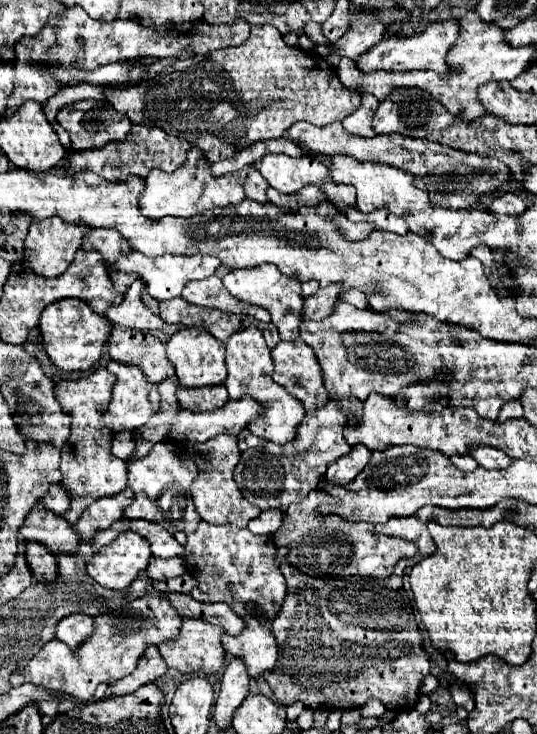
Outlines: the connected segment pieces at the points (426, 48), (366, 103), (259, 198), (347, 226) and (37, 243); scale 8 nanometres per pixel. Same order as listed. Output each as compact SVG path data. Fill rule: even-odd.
M449 18L441 22L429 24L421 34L413 38L387 38L375 44L371 50L367 50L359 60L357 66L363 72L371 70L389 70L389 72L399 72L399 70L433 70L439 76L449 76L453 74L451 66L445 62L447 52L453 48L453 44L459 38L459 20Z
M361 94L361 106L343 120L343 128L349 134L373 136L375 130L371 126L371 120L373 120L373 114L375 114L377 106L379 106L379 100L373 94Z
M255 170L255 172L249 172L247 180L245 180L245 196L255 200L255 202L267 202L267 196L265 192L259 192L259 186L263 186L263 180L261 180L261 174Z
M343 214L339 216L339 228L345 232L349 240L361 240L363 236L369 236L369 232L375 230L373 224L353 224Z
M51 216L51 218L45 218L41 222L33 222L29 226L29 234L25 238L25 260L27 260L27 264L31 264L31 268L41 276L47 276L47 278L49 276L61 276L69 268L73 254L83 244L83 238L89 230L91 230L91 226L87 226L83 222L67 224L59 216Z

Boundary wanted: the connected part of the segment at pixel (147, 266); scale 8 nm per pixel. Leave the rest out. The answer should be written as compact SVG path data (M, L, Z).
M129 250L129 252L123 252L115 260L115 264L111 264L111 266L115 266L115 270L119 270L119 272L133 274L133 276L143 278L145 282L149 282L155 300L171 300L171 298L181 294L185 282L203 280L203 278L213 276L215 268L219 266L219 260L215 256L207 256L207 254L197 254L197 256L173 256L173 254L167 254L167 256L149 258L149 256L143 256L141 252Z

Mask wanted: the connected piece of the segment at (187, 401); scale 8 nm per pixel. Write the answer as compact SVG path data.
M223 384L203 386L203 388L183 388L181 386L177 390L177 400L179 400L181 408L185 408L185 410L205 412L205 410L221 408L229 400L229 394Z

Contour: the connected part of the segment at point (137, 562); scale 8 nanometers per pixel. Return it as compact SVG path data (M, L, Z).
M121 532L111 544L95 552L87 562L87 574L111 590L127 588L151 560L151 546L135 532Z

